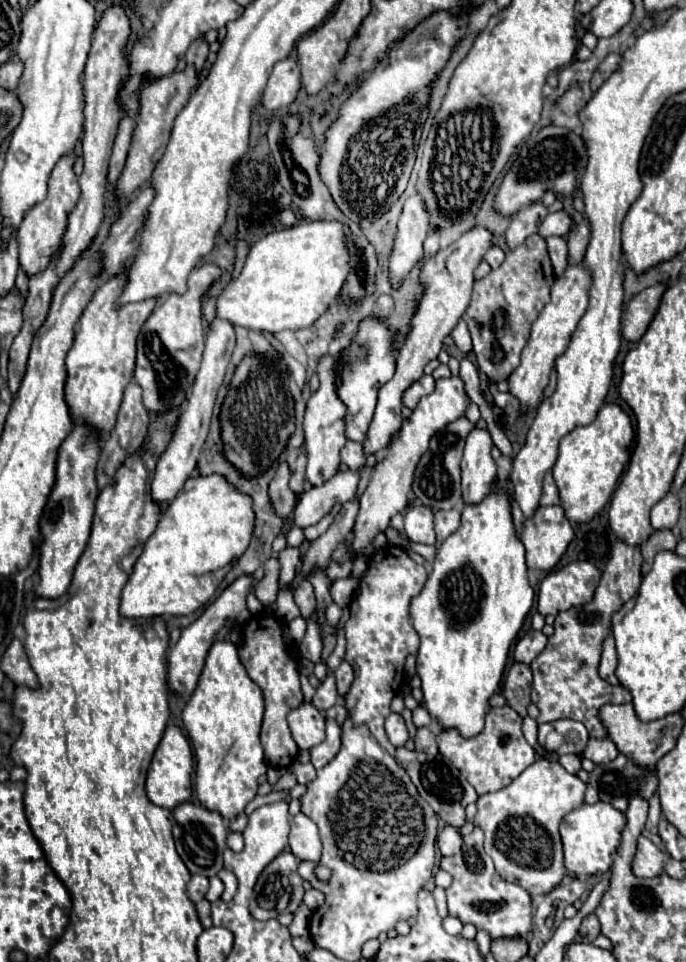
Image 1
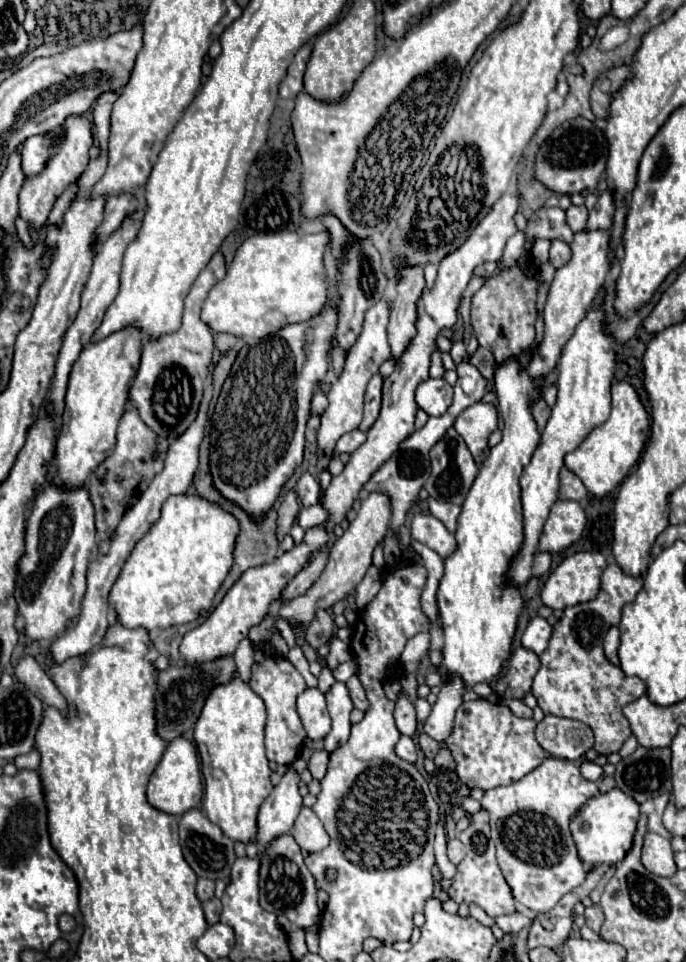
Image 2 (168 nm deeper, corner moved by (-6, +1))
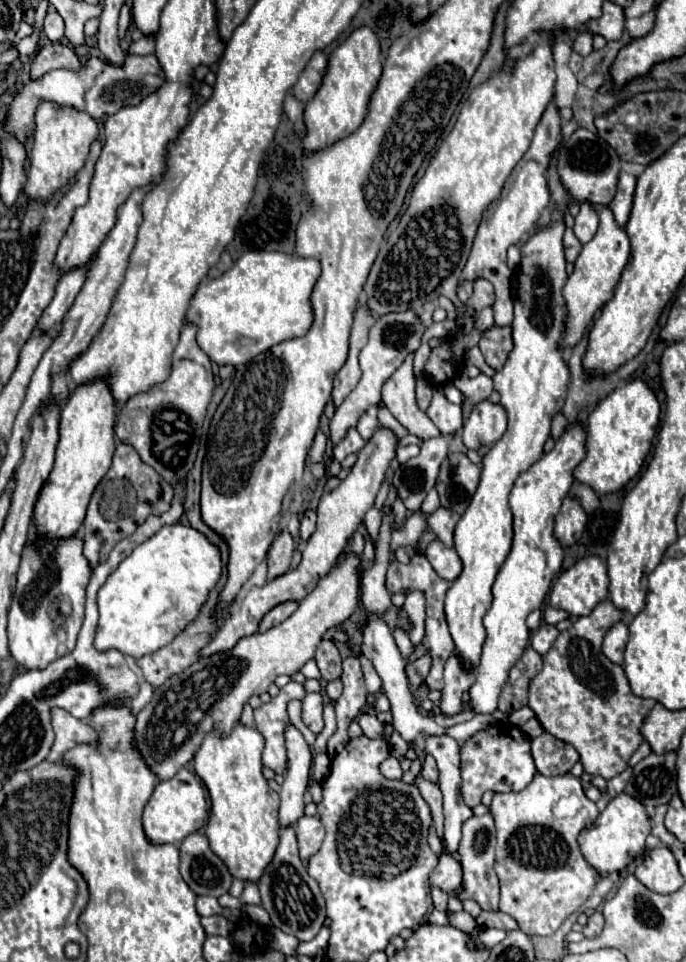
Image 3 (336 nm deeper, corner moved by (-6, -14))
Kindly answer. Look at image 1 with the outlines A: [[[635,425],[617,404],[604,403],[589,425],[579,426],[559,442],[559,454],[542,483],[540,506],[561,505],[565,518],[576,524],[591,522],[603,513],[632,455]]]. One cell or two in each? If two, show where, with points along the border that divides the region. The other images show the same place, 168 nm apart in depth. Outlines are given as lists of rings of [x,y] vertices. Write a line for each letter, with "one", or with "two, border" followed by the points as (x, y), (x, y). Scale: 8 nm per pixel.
A: two, border (551, 471), (556, 488), (560, 504)

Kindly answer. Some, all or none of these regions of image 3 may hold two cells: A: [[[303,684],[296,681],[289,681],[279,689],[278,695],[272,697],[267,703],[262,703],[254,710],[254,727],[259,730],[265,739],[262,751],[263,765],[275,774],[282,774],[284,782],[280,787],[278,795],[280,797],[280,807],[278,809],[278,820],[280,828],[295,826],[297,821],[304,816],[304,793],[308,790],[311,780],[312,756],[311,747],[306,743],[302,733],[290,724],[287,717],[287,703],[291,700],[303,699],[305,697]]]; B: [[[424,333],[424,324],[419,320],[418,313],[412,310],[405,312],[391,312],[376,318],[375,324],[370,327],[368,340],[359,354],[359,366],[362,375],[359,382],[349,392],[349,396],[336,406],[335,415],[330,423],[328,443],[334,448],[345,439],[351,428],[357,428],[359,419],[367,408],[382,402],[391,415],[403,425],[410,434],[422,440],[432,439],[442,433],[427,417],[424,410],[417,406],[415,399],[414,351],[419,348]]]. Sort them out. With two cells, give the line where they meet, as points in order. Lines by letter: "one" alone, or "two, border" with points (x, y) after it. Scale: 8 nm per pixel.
A: two, border (289, 723), (284, 730), (286, 760), (283, 773)
B: two, border (413, 352), (411, 351), (383, 382), (381, 387), (382, 401)

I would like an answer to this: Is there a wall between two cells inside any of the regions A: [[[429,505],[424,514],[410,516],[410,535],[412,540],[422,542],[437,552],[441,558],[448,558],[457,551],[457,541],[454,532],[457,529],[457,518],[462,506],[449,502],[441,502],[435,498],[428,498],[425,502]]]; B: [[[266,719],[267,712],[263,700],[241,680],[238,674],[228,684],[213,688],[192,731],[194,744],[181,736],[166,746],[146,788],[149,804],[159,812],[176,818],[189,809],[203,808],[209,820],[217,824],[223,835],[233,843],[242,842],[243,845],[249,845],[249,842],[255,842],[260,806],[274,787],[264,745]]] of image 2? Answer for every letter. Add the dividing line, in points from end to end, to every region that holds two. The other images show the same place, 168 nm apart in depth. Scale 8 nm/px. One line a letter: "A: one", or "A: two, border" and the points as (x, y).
A: two, border (425, 511), (438, 519), (453, 533)
B: two, border (194, 744), (203, 783), (201, 807)

